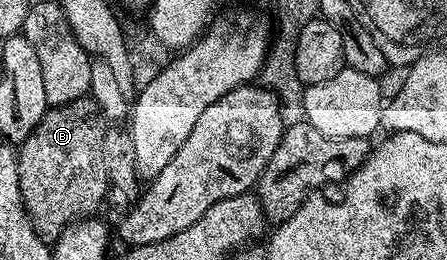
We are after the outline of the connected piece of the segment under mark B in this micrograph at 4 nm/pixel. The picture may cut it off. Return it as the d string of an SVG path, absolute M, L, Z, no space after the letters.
M89 96L78 98L69 104L61 104L48 109L43 119L29 132L25 141L18 143L17 180L21 188L21 200L27 209L29 220L41 236L41 240L48 244L58 242L59 238L67 231L68 226L86 219L96 213L95 209L103 202L103 197L109 191L109 183L102 152L102 137L108 128L101 108Z

